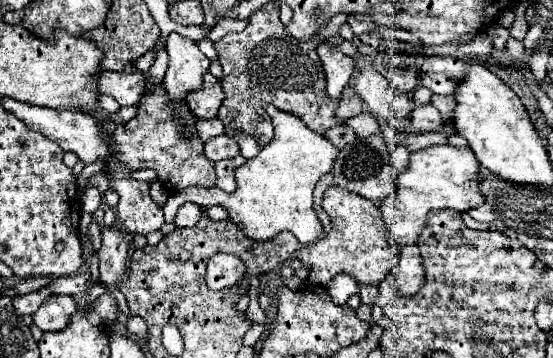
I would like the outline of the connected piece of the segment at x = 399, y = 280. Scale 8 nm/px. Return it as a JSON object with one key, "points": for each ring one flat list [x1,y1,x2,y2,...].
{"points":[[410,246,400,250,398,266,380,282,376,306,386,308,398,298,412,298,424,286,424,266,418,246]]}

